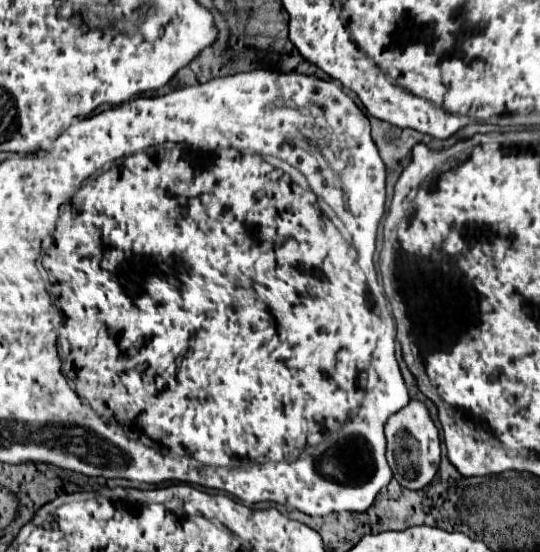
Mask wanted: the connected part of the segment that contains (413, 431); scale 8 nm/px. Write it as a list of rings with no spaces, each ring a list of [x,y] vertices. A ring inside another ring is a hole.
[[[411,400],[405,408],[401,408],[397,414],[393,414],[389,418],[389,422],[385,424],[385,438],[387,438],[387,462],[393,470],[395,480],[409,488],[409,490],[421,490],[425,488],[433,476],[437,474],[439,468],[439,460],[441,460],[441,448],[439,448],[439,430],[431,418],[429,408],[421,402],[421,400]],[[401,432],[409,432],[415,440],[417,440],[417,448],[413,450],[413,458],[407,458],[407,454],[401,458],[401,440],[399,434]]]

